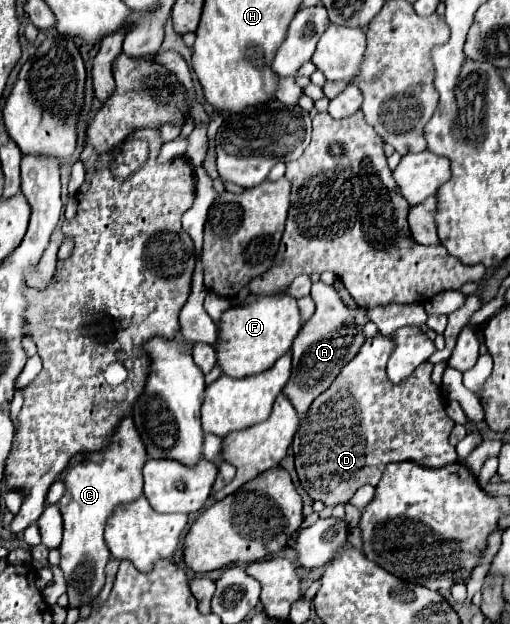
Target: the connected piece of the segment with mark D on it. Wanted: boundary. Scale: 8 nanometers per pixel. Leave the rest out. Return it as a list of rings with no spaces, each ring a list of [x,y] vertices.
[[[387,336],[365,340],[359,354],[339,372],[335,382],[321,396],[317,396],[311,408],[303,414],[299,430],[293,438],[293,452],[299,482],[311,500],[321,500],[325,506],[347,504],[361,486],[377,486],[385,466],[391,462],[411,460],[427,468],[441,468],[457,460],[455,446],[449,444],[449,434],[455,422],[445,412],[441,388],[431,380],[433,364],[421,364],[417,372],[409,376],[409,380],[405,380],[401,386],[393,386],[385,374],[385,366],[393,354],[393,348],[395,342]]]

